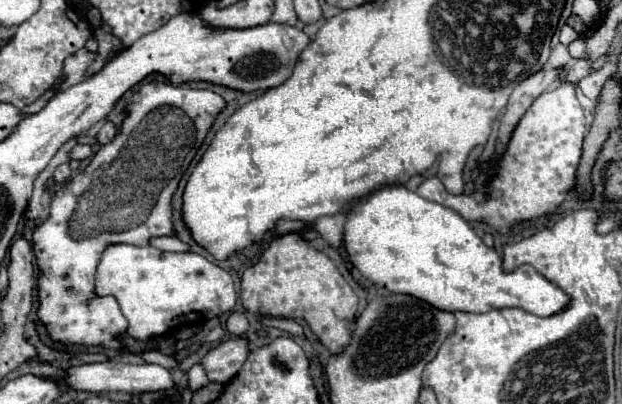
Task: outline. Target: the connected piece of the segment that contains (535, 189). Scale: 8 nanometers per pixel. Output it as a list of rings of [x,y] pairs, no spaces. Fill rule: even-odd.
[[[563,82],[553,92],[543,92],[515,126],[507,150],[489,160],[491,172],[481,172],[471,194],[451,194],[439,178],[427,178],[417,188],[425,200],[459,212],[469,222],[485,222],[499,234],[509,234],[521,222],[551,216],[577,184],[577,166],[585,136],[585,116],[575,96],[575,86]]]

